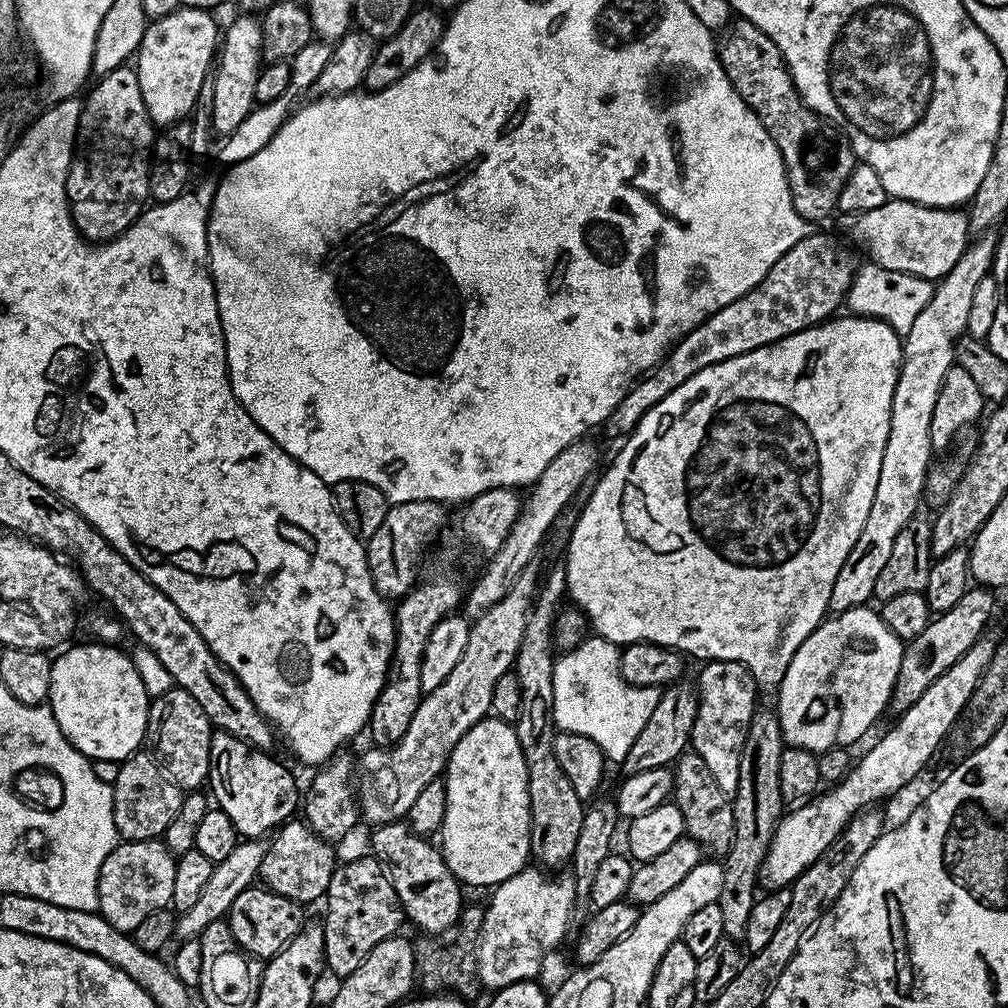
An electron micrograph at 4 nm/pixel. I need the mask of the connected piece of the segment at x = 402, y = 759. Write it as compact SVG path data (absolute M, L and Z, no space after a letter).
M529 566L500 600L494 601L482 615L471 621L466 638L466 650L458 658L458 666L450 670L446 682L438 690L423 693L410 727L397 744L390 748L373 747L372 752L358 760L364 780L354 784L358 793L359 815L368 826L394 824L403 821L420 791L430 786L447 769L448 759L458 746L462 734L492 711L494 685L502 674L513 671L516 655L526 632L526 618L538 591L535 567Z

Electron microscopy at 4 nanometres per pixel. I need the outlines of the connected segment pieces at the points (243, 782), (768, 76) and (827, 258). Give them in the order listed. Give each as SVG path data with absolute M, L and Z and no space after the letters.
M216 730L212 733L210 770L206 784L209 789L212 787L210 796L215 807L222 809L226 818L230 818L230 822L234 822L237 833L244 838L264 838L275 833L295 813L292 812L295 808L297 811L302 800L301 793L296 793L296 780L288 773L287 766L279 764L274 757L268 755L272 754L253 748L245 740L234 738L229 732Z
M740 18L723 33L722 37L724 37L724 41L721 39L718 44L720 64L726 70L726 78L730 78L734 90L738 90L742 102L746 102L746 106L750 106L750 110L754 110L754 114L760 119L762 126L766 126L766 134L770 134L770 138L774 138L774 142L782 154L794 210L798 210L798 214L805 222L826 219L831 212L837 211L838 194L842 190L842 186L846 186L846 178L850 178L852 169L858 163L852 144L845 137L843 140L828 125L831 123L825 117L805 106L804 100L796 93L792 75L788 73L788 67L784 65L784 53L778 50L778 46L774 46L774 42L761 28Z
M808 233L778 262L774 262L766 278L754 290L728 303L722 311L716 311L710 319L677 341L667 357L625 393L619 406L604 422L602 431L610 438L621 439L666 394L677 389L699 370L728 361L738 354L760 349L833 317L845 303L857 274L858 259L855 255L854 248L848 248L830 234Z

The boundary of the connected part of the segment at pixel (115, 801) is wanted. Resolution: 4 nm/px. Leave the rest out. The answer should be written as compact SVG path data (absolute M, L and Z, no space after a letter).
M141 750L119 761L117 780L112 786L112 813L117 837L125 840L154 840L163 837L166 826L174 822L185 793L177 786L151 751Z

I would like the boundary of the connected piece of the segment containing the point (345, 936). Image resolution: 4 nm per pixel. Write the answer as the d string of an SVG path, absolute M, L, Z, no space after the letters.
M371 854L360 856L357 860L352 860L349 864L341 863L337 867L336 873L330 878L326 905L328 909L322 915L324 925L324 962L329 973L333 972L336 978L343 978L354 974L358 966L362 966L362 961L366 959L366 954L378 946L386 938L397 935L401 931L400 920L402 921L402 909L398 902L398 894L394 890L392 880L384 870L383 864Z

